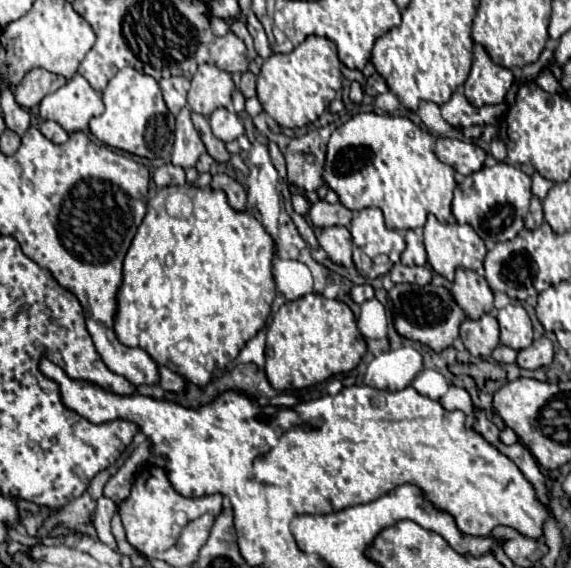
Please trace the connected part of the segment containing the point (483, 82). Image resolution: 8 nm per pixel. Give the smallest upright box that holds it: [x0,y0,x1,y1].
[464,45,514,107]

